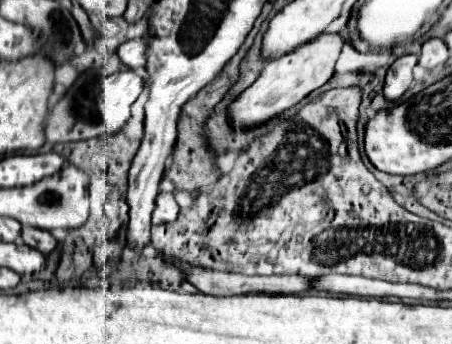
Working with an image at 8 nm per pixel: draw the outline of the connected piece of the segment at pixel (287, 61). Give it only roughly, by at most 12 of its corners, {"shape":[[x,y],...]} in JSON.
{"shape":[[341,32],[265,64],[229,106],[235,128],[281,114],[333,76]]}

